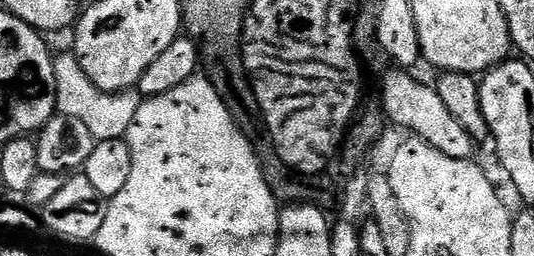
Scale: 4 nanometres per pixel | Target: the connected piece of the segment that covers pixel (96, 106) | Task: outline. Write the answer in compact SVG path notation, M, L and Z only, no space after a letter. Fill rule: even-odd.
M67 52L54 59L54 82L56 111L67 117L77 118L84 123L95 140L122 139L133 122L133 117L142 104L142 99L134 91L108 93L101 91L81 70L74 53Z

